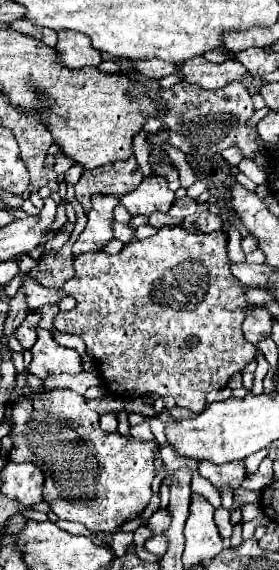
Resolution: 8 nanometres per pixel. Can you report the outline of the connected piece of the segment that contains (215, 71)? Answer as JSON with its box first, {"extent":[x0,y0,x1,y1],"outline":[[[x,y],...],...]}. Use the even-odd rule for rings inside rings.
{"extent":[176,56,246,90],"outline":[[[196,56],[190,58],[188,62],[180,62],[176,72],[182,74],[184,82],[212,90],[212,88],[222,88],[232,80],[242,80],[246,76],[246,66],[236,60],[212,64],[204,56]]]}

